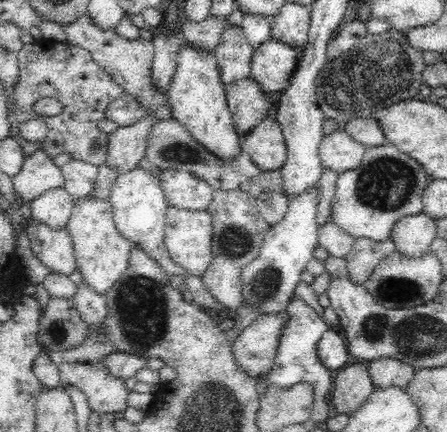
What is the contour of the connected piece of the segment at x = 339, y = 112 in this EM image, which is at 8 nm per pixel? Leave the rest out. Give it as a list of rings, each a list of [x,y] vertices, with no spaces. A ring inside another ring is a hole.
[[[392,28],[390,31],[383,31],[378,34],[367,34],[365,38],[346,55],[338,57],[333,61],[324,64],[316,80],[316,99],[325,120],[335,120],[343,127],[347,122],[357,118],[371,118],[379,110],[385,110],[393,106],[395,102],[417,97],[423,84],[422,74],[425,70],[423,53],[413,50],[406,41],[402,31]]]

